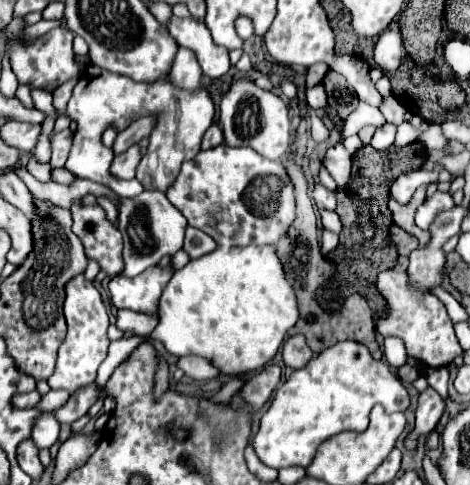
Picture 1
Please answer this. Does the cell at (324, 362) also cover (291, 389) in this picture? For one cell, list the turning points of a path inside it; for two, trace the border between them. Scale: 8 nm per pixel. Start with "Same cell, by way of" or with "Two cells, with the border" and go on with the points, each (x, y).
Same cell, by way of (328, 372), (320, 388)

